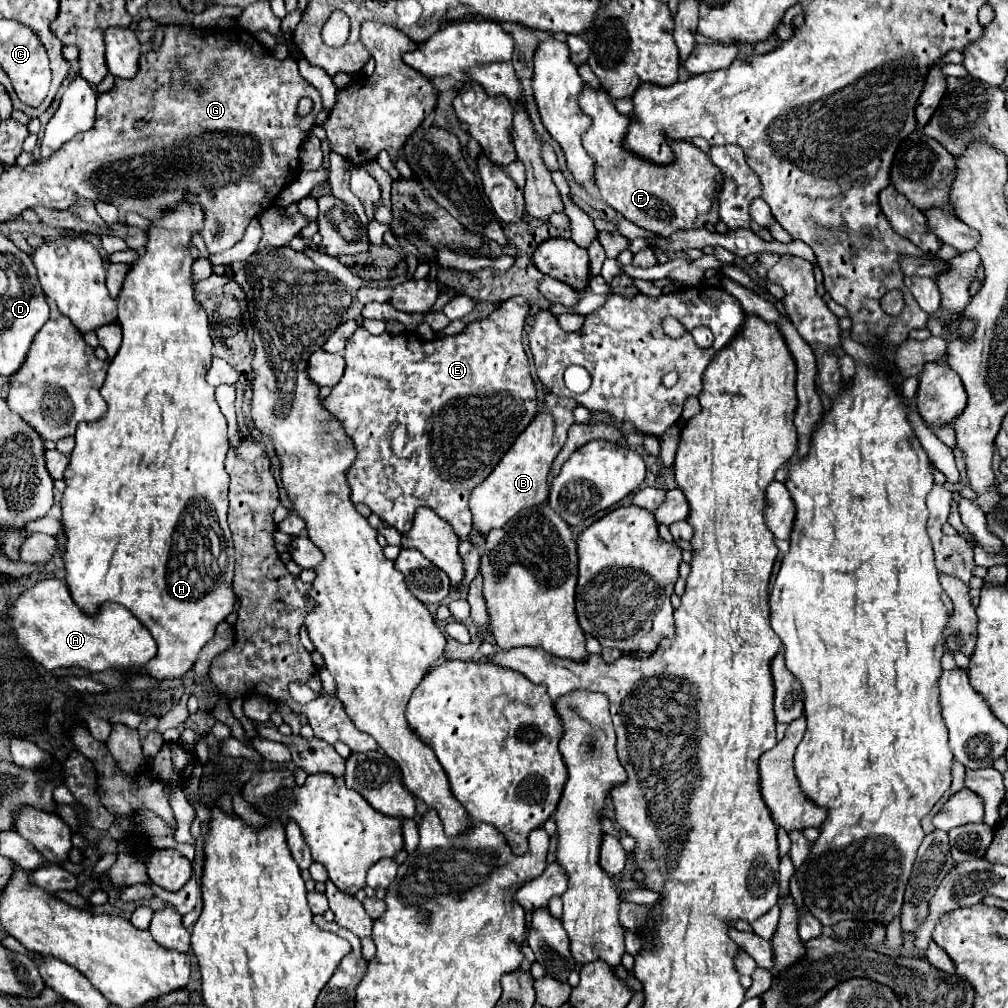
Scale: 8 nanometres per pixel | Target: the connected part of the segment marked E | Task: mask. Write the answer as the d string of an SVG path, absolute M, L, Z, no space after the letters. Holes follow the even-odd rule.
M513 296L489 318L475 320L467 324L461 334L441 340L423 340L413 336L413 332L383 332L373 336L367 330L357 328L345 346L345 374L323 400L323 406L343 422L345 432L357 448L357 460L347 476L351 500L355 504L367 504L371 512L401 534L411 528L415 510L427 506L449 522L463 542L469 540L471 512L467 500L471 490L491 474L517 436L539 412L537 390L521 342L529 310L531 308L523 296ZM401 460L411 460L405 462L411 466L399 466Z

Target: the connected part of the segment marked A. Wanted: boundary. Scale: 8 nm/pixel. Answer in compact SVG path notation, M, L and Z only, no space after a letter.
M43 580L33 588L29 588L25 594L21 594L21 598L17 598L9 614L13 618L13 630L17 634L17 642L33 656L35 662L39 662L47 670L83 668L87 672L105 672L105 670L131 672L143 668L157 654L157 644L153 636L135 616L131 616L131 612L127 612L127 608L115 602L105 602L99 606L99 612L87 614L71 598L67 584L59 580Z

